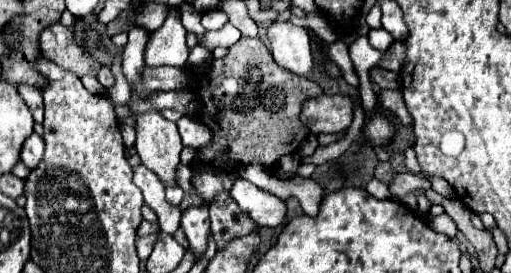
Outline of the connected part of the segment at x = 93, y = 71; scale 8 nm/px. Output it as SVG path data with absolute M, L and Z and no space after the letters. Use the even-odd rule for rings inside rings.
M55 23L51 27L45 27L39 37L41 53L57 63L59 67L75 73L75 75L97 75L101 69L101 63L95 61L89 53L85 53L83 45L75 41L73 33L63 27L61 23Z

